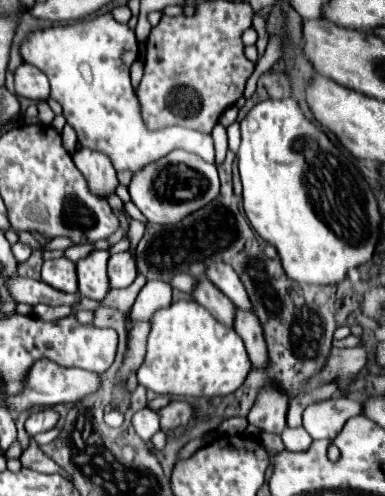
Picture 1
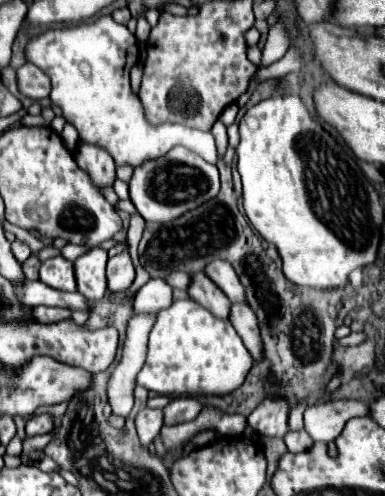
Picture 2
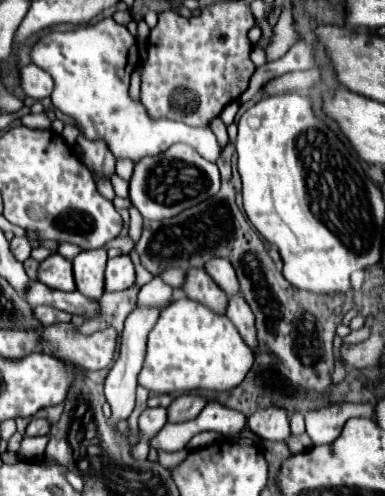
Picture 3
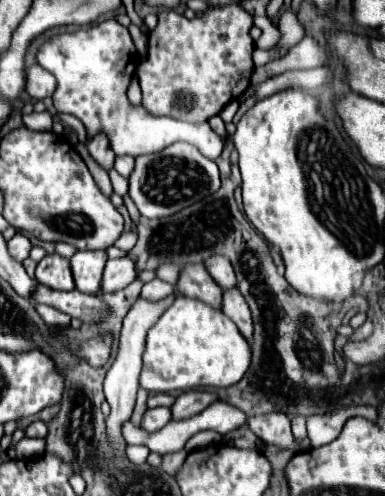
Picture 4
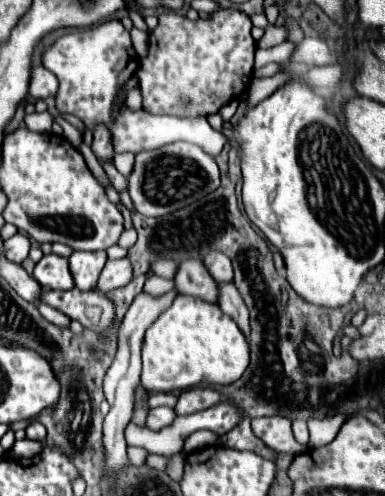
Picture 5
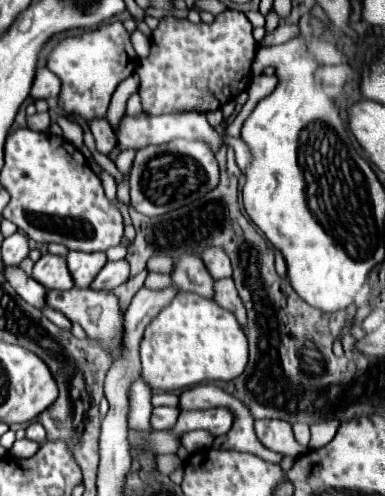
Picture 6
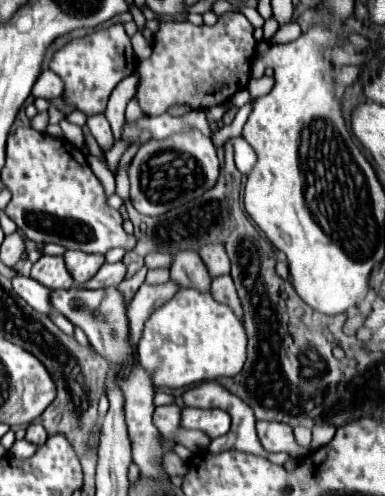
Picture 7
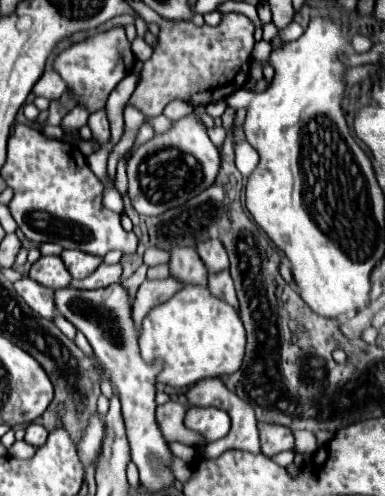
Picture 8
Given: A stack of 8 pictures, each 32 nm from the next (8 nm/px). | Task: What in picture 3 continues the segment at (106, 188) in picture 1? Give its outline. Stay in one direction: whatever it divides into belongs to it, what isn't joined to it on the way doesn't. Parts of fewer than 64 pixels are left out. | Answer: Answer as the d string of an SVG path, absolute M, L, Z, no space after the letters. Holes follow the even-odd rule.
M80 130L78 138L77 143L82 150L84 150L82 162L84 162L88 168L94 168L96 172L110 176L110 174L114 172L116 158L114 158L114 154L108 150L106 142L104 142L104 140L87 140Z

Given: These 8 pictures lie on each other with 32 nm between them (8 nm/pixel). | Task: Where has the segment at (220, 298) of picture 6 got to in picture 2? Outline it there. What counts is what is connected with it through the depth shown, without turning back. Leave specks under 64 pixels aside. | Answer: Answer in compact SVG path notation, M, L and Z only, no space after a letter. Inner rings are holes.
M232 302L230 322L256 360L256 356L260 356L260 332L256 328L256 316L250 310L250 306L244 302Z

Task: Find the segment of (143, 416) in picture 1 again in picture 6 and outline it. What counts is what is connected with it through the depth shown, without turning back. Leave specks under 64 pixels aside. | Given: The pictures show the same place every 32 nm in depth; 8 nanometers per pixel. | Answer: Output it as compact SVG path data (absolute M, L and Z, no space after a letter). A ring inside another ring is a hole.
M160 406L160 408L154 408L152 412L152 426L156 430L172 430L176 420L178 420L178 406Z

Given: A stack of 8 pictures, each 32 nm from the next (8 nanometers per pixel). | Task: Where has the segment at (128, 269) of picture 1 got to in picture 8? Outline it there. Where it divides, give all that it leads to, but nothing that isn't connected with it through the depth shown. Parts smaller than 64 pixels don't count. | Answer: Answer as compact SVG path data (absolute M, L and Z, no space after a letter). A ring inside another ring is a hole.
M100 264L96 268L96 272L92 272L90 276L86 276L84 280L72 280L70 286L72 288L82 288L82 290L92 290L92 288L104 288L108 284L114 284L120 280L120 272L122 272L122 266L120 264L114 264L114 266L108 266L108 264Z

